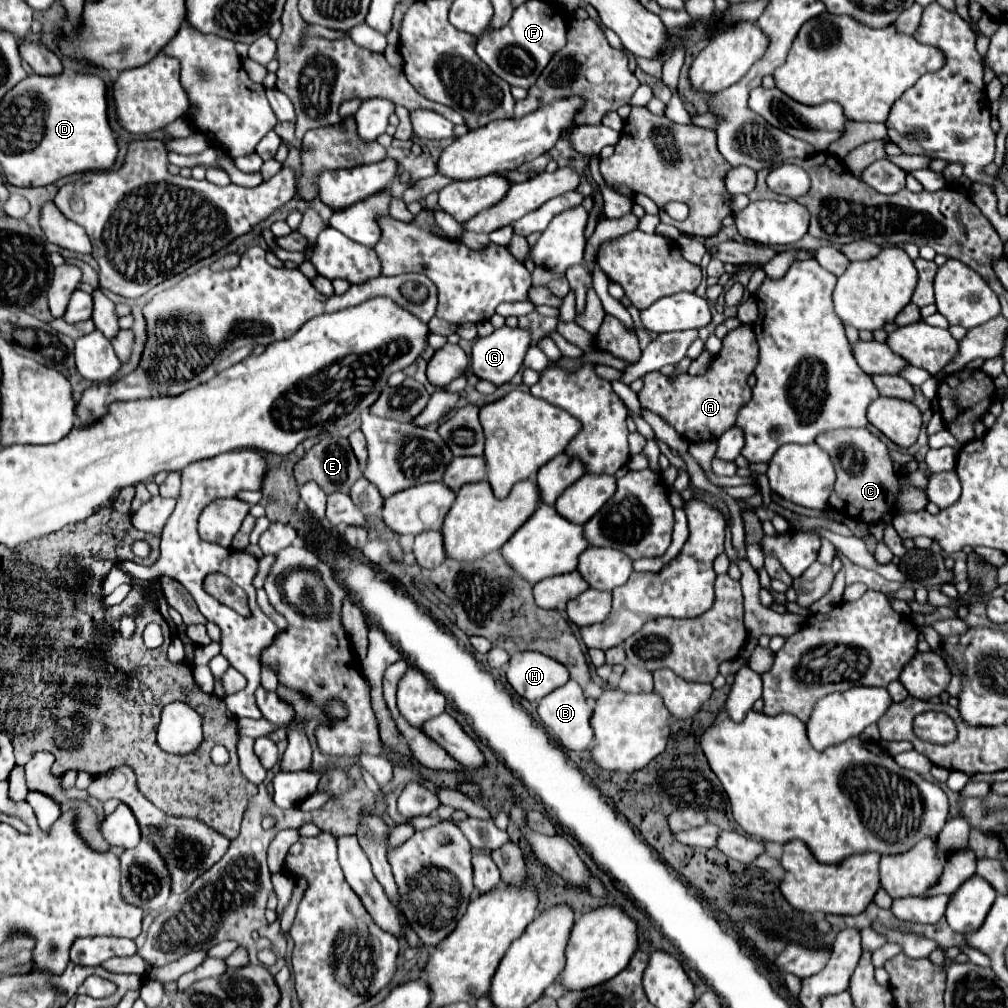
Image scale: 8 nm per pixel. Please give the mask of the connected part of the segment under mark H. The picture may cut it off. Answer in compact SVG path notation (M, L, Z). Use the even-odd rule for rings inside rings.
M524 651L510 657L506 679L520 697L538 701L554 689L562 687L568 681L568 671L562 663L542 653Z

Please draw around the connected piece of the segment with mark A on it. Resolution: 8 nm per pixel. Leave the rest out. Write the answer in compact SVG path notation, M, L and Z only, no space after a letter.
M738 325L728 331L722 339L722 349L714 355L708 371L704 375L678 375L674 379L662 375L660 371L650 371L642 377L644 387L638 393L642 407L658 413L668 425L672 425L678 435L690 445L708 443L718 439L728 427L736 423L736 415L744 403L750 399L750 387L746 383L748 375L754 371L758 359L756 335L750 325Z

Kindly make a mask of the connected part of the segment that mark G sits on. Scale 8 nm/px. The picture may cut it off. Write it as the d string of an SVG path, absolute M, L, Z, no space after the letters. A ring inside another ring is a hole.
M500 327L488 337L474 341L470 369L480 379L496 385L508 383L522 367L524 355L532 345L532 333L524 327Z

